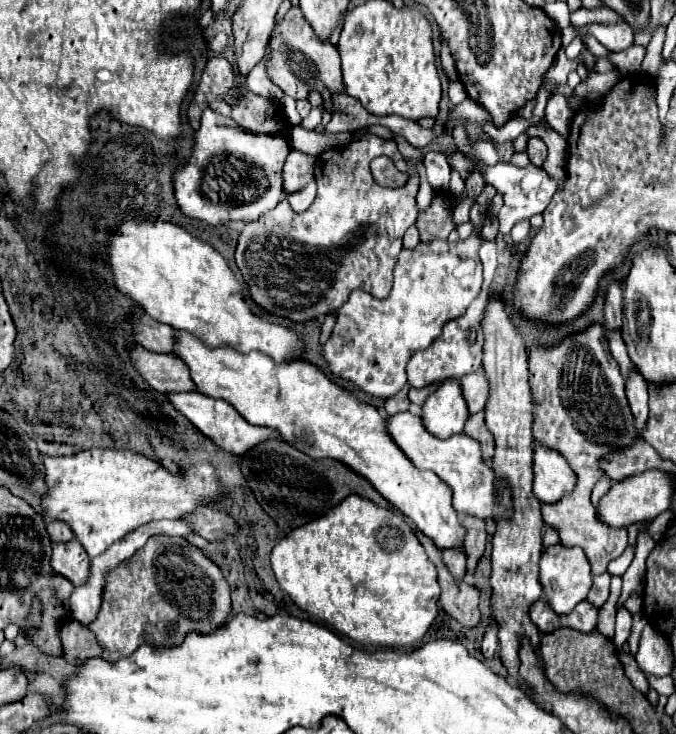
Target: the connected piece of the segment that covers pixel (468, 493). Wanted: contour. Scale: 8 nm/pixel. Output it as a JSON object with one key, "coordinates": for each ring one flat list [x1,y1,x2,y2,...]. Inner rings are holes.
{"coordinates":[[405,411,387,417,387,433,393,437,393,443,401,447,405,457,413,461,417,469,429,469,433,471,441,481,445,481,453,491,453,507,459,513,475,515,479,519,485,519,487,523,493,523,495,513,511,517,511,495,509,489,503,487,501,495,497,495,495,489,495,475,491,471,491,461,483,461,481,447,471,437,459,433,449,439,437,439,433,437,421,423,421,417]]}

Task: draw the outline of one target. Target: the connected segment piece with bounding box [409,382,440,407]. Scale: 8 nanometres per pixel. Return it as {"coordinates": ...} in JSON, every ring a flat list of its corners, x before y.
{"coordinates":[[436,382,429,385,429,387,423,387,423,389,415,389,415,387,411,387,411,389,409,389,409,401,411,401,413,405,421,407,421,405,425,403,425,399,427,399,439,385,440,383]]}

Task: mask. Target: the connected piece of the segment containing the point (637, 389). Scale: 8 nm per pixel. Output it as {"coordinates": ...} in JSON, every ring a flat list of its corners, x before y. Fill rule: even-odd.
{"coordinates":[[633,369,629,373,629,379,627,379,627,399,629,399,629,407,631,407,631,413,635,417,635,425,637,425,637,435,641,435,641,431,645,429,645,423,649,419,649,407,647,407,647,383,645,379,639,375,637,369]]}

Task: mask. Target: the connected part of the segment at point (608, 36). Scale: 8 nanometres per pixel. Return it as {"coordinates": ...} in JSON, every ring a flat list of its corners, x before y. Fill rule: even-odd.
{"coordinates":[[617,23,617,25,585,25,585,27,575,27,577,31,585,31,593,35,605,49,609,51,623,51,633,45,633,31,627,23]]}

